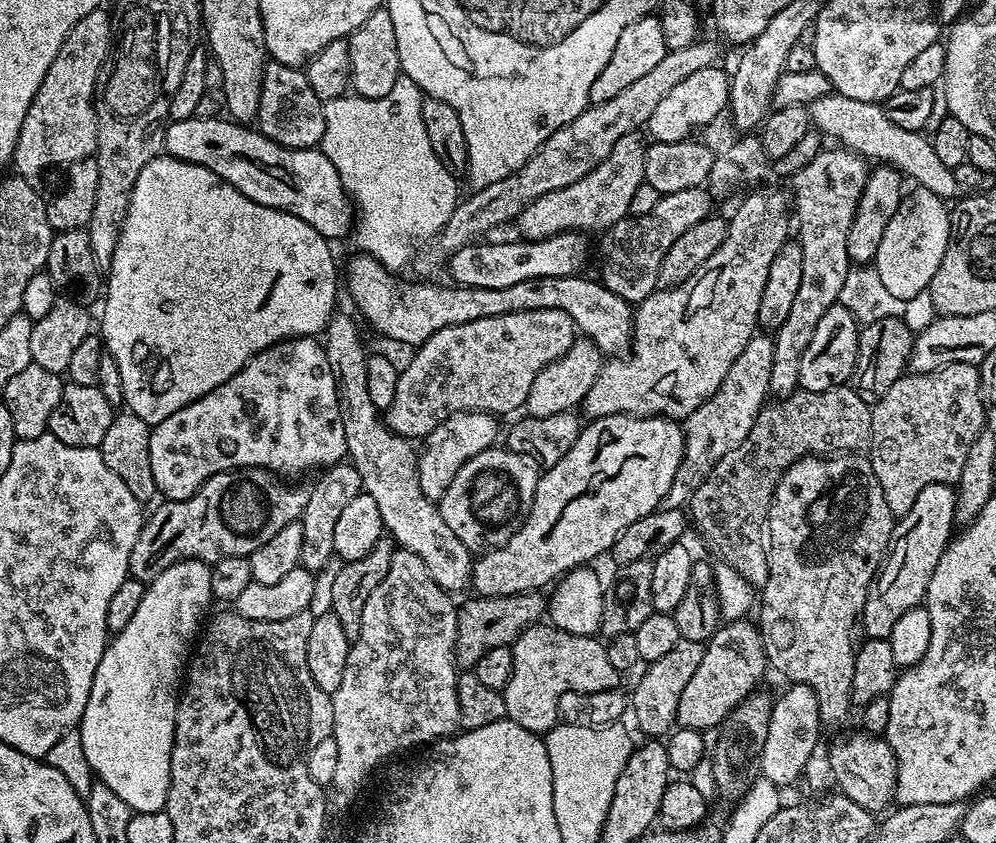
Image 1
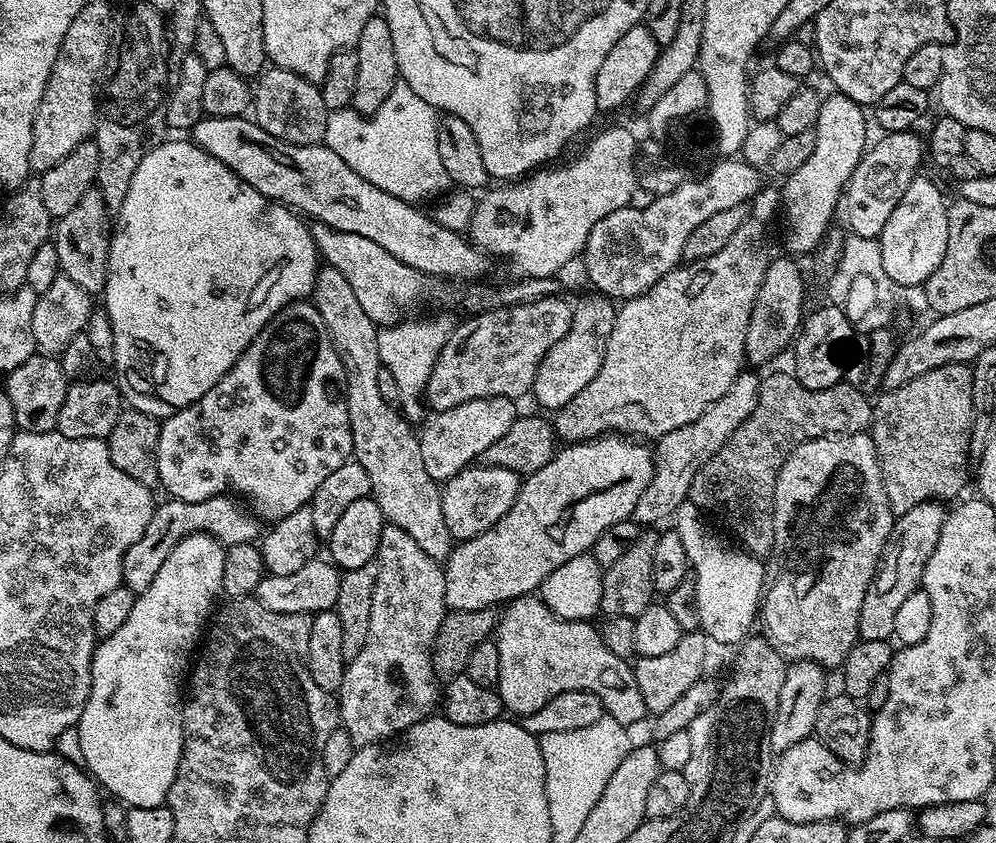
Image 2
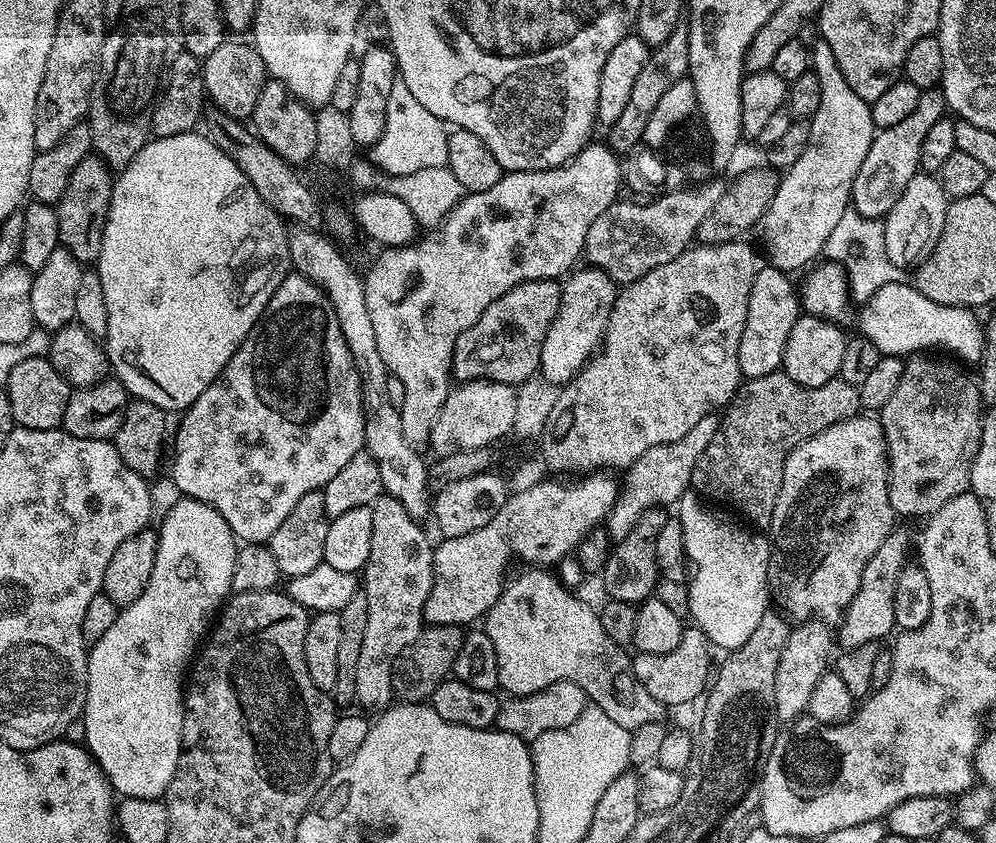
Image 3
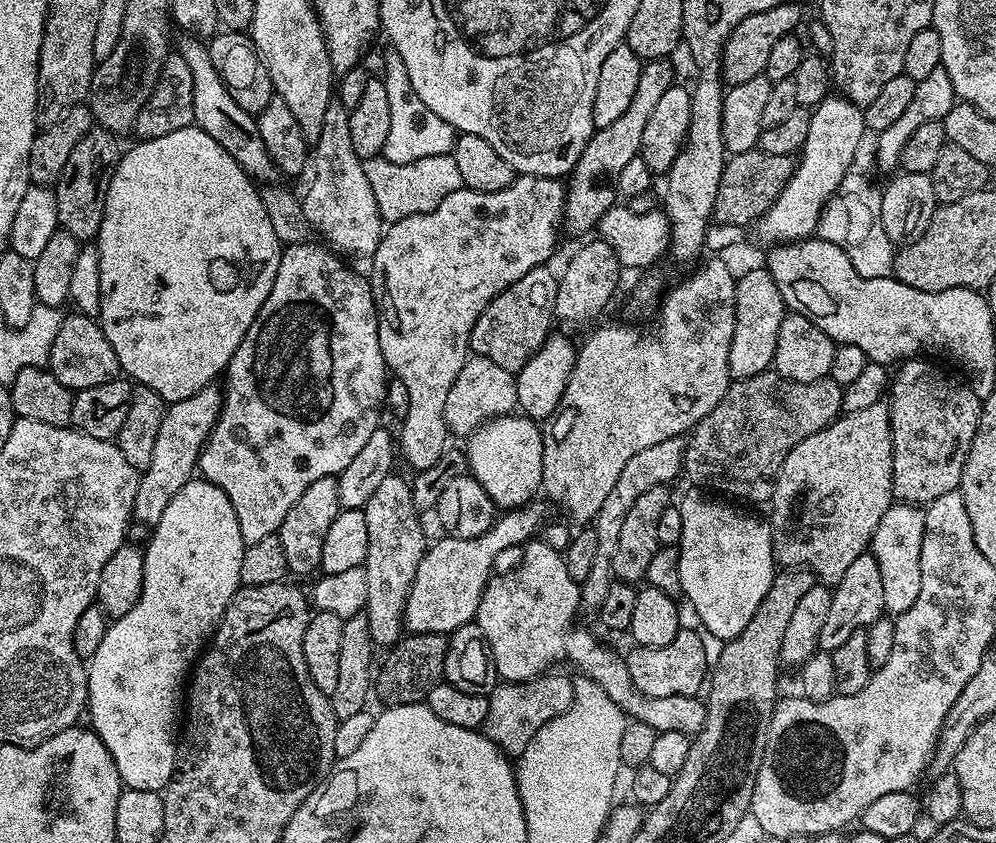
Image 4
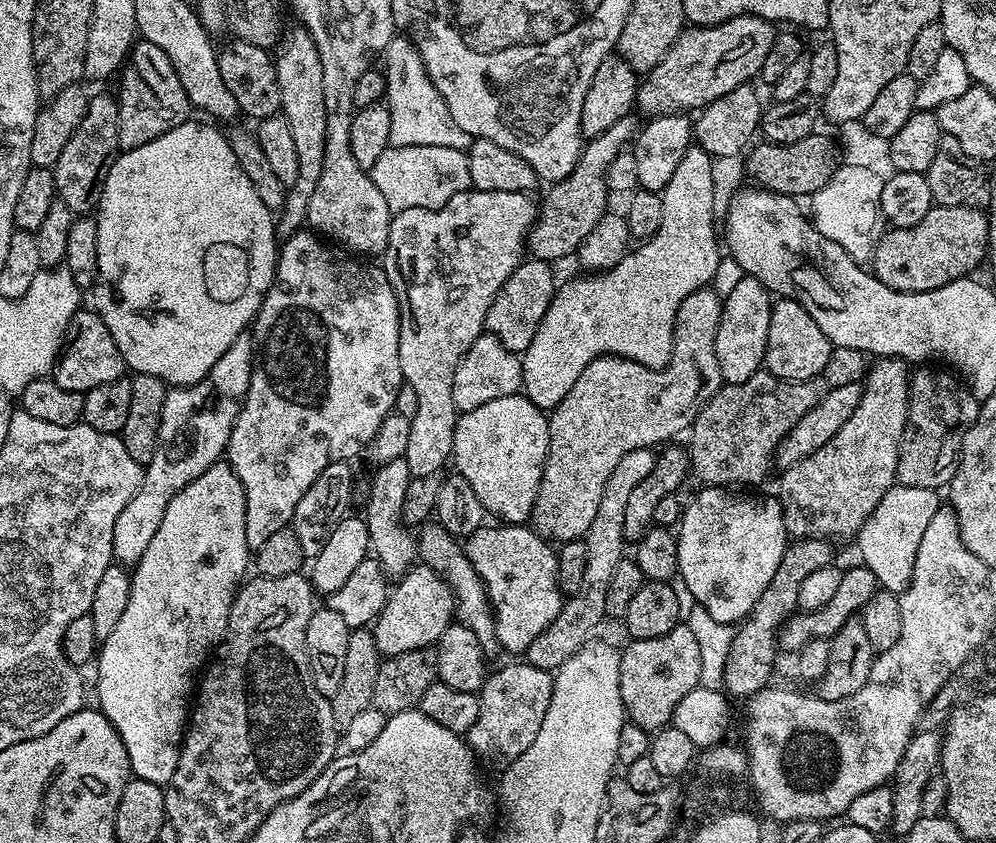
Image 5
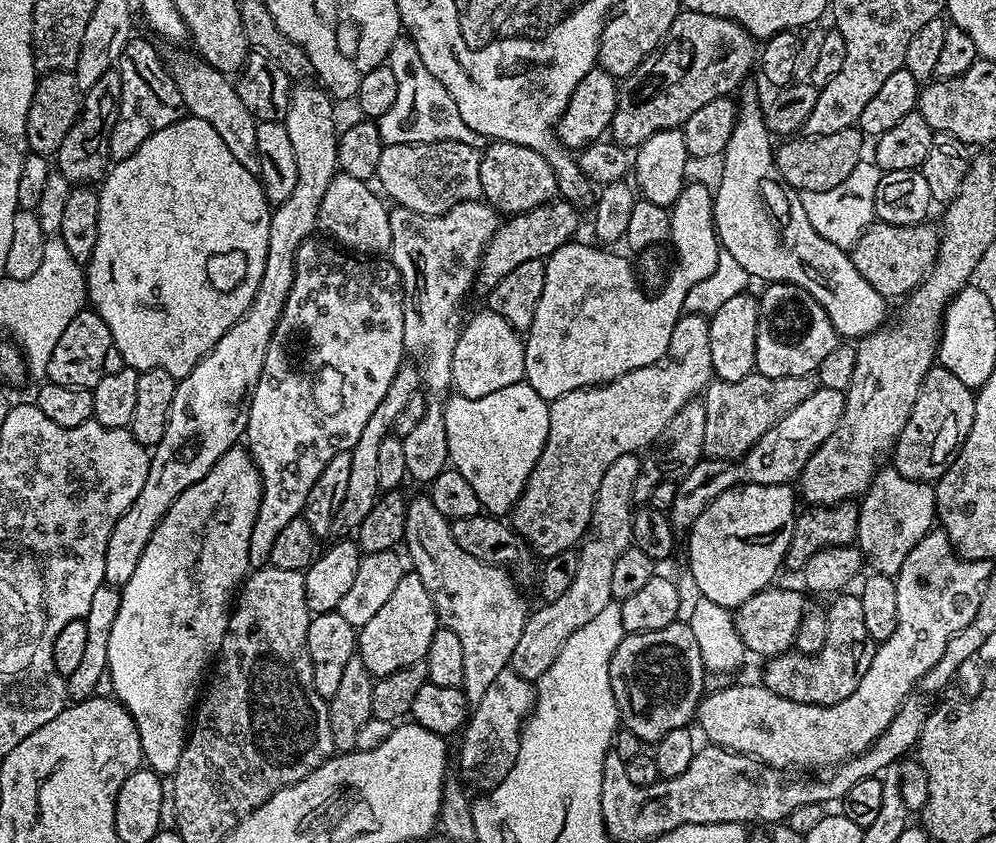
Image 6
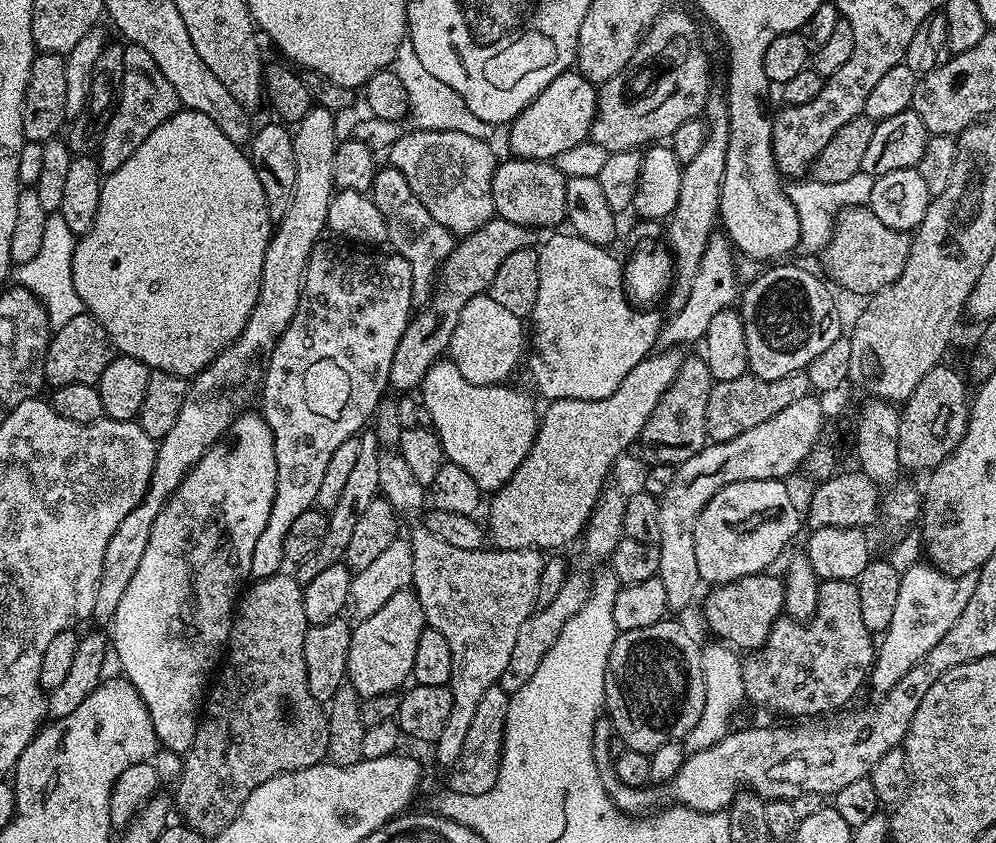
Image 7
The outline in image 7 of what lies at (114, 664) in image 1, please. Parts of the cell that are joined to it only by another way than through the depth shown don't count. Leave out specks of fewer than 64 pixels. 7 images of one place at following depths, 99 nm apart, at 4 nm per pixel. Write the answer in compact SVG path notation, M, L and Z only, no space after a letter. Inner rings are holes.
M261 423L259 427L239 428L239 426L233 426L229 428L216 443L205 450L199 462L184 476L184 481L180 483L176 492L173 492L172 497L164 503L164 509L154 518L154 526L150 530L150 542L146 542L146 551L142 554L142 562L138 562L138 570L134 570L134 578L130 578L130 586L126 586L126 594L122 594L122 602L118 602L116 612L110 621L110 627L112 627L110 647L118 654L118 658L122 658L123 679L130 681L136 687L142 702L146 704L159 747L161 749L169 748L172 752L180 752L179 754L186 754L194 742L198 717L202 712L202 693L209 687L210 677L225 651L228 635L232 629L234 605L242 592L240 583L251 577L250 558L254 558L254 542L258 542L258 537L261 536L262 529L265 528L266 522L270 518L270 506L274 506L274 490L276 489L274 442L270 434L270 426Z

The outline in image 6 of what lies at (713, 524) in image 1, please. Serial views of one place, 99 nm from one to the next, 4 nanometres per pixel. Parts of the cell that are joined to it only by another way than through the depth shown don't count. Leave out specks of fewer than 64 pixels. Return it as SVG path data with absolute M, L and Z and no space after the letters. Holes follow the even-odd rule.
M760 372L741 378L739 382L726 382L713 379L702 393L702 403L706 410L706 434L704 435L704 456L713 460L739 461L744 453L750 451L754 442L770 430L794 406L806 402L810 394L820 387L820 379L811 372L787 376L786 378L770 378Z

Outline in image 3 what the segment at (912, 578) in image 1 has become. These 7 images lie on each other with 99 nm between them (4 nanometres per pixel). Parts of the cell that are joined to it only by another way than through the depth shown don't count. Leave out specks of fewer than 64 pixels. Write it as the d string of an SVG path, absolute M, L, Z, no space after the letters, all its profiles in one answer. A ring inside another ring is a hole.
M900 530L892 531L886 542L878 546L874 558L866 562L866 570L862 570L862 582L858 586L858 592L854 594L850 606L846 606L844 616L835 629L834 636L841 649L876 644L883 636L893 635L897 627L894 614L895 587L898 586L899 576L909 560L907 534Z

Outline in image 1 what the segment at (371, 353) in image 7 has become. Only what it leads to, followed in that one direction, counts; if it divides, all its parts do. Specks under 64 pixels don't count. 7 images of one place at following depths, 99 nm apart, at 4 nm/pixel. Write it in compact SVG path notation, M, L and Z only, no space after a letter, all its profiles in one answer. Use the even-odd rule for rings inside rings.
M294 336L291 340L279 340L266 350L262 350L257 356L252 356L250 362L246 362L246 366L242 366L242 370L238 370L238 374L234 374L234 378L230 378L226 382L222 382L222 386L210 390L210 394L190 402L190 406L170 414L170 418L155 424L150 434L150 470L154 474L157 493L161 497L164 496L165 501L190 499L211 476L219 472L233 472L236 468L265 468L268 472L293 478L292 476L298 475L299 472L313 471L312 473L315 473L317 470L330 468L334 464L341 463L347 455L346 430L342 426L340 399L336 393L334 374L330 370L330 362L326 362L326 354L321 341L311 336Z

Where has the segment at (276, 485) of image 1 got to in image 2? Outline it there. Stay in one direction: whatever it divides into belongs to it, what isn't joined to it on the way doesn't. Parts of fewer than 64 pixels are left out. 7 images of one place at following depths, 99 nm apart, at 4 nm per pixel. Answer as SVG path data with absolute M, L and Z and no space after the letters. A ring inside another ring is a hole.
M235 495L215 496L193 504L171 498L165 501L161 508L159 505L153 511L150 526L146 526L142 538L138 538L138 542L134 542L134 546L130 546L130 550L126 550L124 555L122 584L131 592L139 594L148 589L150 582L154 582L154 574L158 574L158 566L166 562L170 550L174 550L174 546L178 546L178 542L182 542L182 538L192 532L205 532L207 536L213 536L219 544L225 546L250 544L261 535L261 521Z

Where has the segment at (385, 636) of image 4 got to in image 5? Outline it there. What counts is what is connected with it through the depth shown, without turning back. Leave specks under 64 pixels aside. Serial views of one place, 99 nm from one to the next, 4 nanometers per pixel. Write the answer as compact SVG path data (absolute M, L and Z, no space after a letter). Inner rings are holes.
M385 460L380 469L372 476L372 485L368 488L368 505L362 509L365 522L368 523L368 542L371 555L382 566L390 578L399 578L417 563L417 537L410 534L409 525L404 522L404 503L406 490L410 490L413 475L410 466L402 460Z

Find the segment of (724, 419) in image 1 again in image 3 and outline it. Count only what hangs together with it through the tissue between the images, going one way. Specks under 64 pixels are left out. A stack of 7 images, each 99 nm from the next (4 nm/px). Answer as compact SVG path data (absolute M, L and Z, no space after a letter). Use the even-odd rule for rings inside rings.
M709 414L702 418L702 422L698 422L698 426L694 426L694 430L690 430L682 438L678 438L678 442L650 446L650 450L646 450L646 454L639 456L623 473L622 487L617 491L614 506L608 511L606 517L608 535L619 538L630 534L634 522L638 522L638 518L646 510L675 505L676 501L680 499L680 493L689 491L694 466L698 462L698 458L702 458L702 450L706 450L706 446L710 446L710 438L714 438L719 425L720 416Z

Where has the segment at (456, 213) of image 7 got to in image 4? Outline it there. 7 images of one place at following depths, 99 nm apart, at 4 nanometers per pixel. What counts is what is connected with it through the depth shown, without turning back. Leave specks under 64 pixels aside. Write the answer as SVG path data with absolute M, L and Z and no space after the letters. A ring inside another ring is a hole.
M384 155L372 156L363 161L366 182L374 190L374 202L378 202L380 219L384 222L401 220L414 214L426 214L437 208L442 198L454 194L454 190L464 187L458 162L452 155L431 156L417 160L387 160Z

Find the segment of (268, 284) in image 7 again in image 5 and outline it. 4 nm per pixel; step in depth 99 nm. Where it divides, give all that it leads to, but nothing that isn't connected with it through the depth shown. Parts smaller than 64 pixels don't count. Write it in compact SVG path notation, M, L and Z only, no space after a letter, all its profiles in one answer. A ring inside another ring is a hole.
M303 26L285 27L274 49L276 73L278 74L278 90L282 94L280 112L290 122L290 134L294 137L294 147L298 154L298 178L287 189L284 207L278 214L278 232L287 238L305 227L310 206L310 194L318 186L318 174L322 174L322 158L326 150L326 101L322 95L322 58L316 49L314 38ZM247 335L237 338L230 350L214 362L206 378L196 384L173 387L166 394L154 458L144 469L138 494L126 502L122 514L118 514L118 522L114 522L112 559L115 563L135 566L142 554L146 554L146 546L150 546L154 539L162 523L162 514L166 514L166 506L170 506L170 498L174 498L178 490L190 486L190 482L206 470L217 467L219 460L216 459L225 455L240 405L244 403L250 386L254 344L248 339Z

